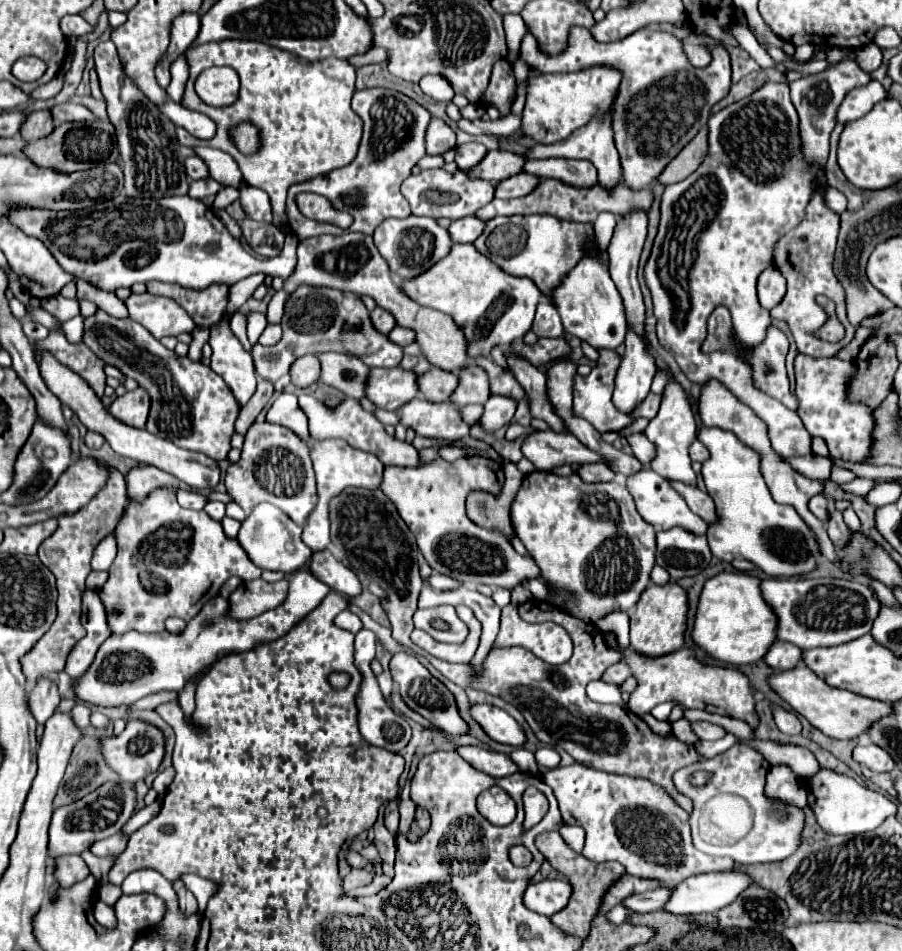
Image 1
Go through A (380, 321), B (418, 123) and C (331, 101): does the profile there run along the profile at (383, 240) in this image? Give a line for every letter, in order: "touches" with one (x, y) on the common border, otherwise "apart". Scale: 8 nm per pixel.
A: apart
B: touches (388, 218)
C: apart

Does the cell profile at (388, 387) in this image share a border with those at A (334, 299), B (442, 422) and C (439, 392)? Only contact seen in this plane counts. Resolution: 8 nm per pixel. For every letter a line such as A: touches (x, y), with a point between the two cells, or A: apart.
A: touches (385, 367)
B: touches (409, 401)
C: touches (419, 385)

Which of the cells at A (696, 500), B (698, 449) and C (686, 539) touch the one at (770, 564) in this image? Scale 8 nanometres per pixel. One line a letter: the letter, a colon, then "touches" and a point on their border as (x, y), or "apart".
A: touches (715, 509)
B: touches (706, 447)
C: touches (708, 546)

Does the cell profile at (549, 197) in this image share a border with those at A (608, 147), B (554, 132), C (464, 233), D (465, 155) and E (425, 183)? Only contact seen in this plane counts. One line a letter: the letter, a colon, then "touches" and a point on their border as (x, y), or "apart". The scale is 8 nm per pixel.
A: touches (605, 190)
B: apart
C: touches (480, 217)
D: apart
E: touches (484, 206)

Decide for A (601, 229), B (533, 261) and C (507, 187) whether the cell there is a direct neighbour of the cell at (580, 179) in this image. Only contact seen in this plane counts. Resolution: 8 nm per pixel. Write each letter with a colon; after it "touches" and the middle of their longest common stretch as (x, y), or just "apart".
A: apart
B: apart
C: touches (533, 174)

